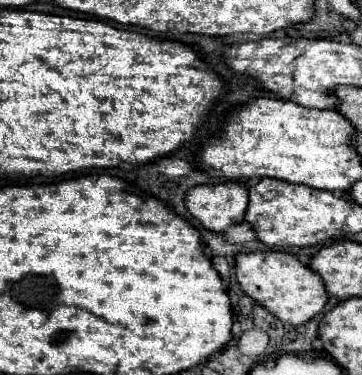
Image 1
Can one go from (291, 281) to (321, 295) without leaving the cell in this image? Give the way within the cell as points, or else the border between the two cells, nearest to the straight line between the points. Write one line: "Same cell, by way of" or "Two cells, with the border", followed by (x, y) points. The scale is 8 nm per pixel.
Same cell, by way of (302, 299), (318, 292)

